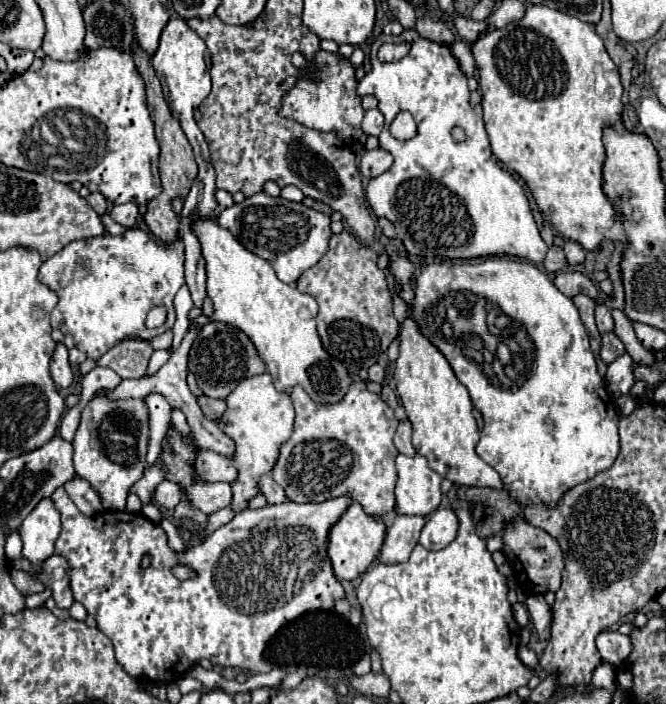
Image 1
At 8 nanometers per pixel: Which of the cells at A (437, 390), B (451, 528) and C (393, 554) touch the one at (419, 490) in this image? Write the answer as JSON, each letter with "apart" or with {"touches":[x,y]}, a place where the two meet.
{"A":{"touches":[428,464]},"B":{"touches":[432,512]},"C":{"touches":[412,515]}}

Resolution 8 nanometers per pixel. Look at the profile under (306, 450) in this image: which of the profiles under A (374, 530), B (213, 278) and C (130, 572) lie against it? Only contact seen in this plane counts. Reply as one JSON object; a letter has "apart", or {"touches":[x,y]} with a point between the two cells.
{"A":{"touches":[367,512]},"B":{"touches":[312,397]},"C":{"touches":[323,500]}}

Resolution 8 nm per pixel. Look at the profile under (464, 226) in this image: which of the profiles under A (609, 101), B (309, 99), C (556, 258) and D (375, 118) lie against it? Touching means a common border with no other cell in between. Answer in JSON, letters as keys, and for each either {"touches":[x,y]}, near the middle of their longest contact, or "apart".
{"A":{"touches":[490,146]},"B":{"touches":[356,90]},"C":{"touches":[544,256]},"D":{"touches":[383,120]}}

